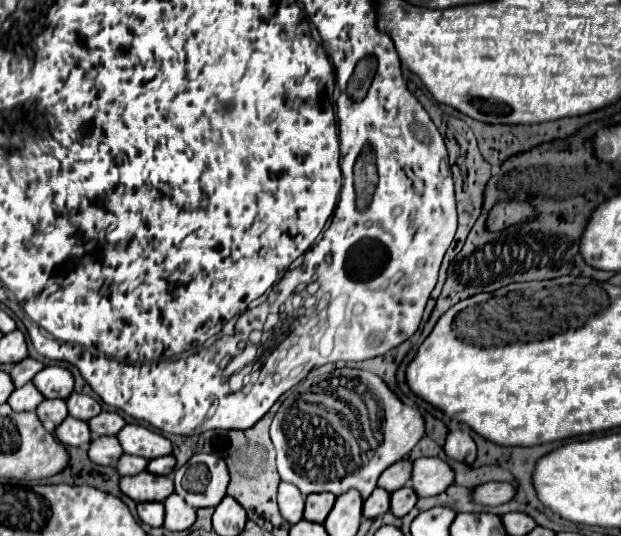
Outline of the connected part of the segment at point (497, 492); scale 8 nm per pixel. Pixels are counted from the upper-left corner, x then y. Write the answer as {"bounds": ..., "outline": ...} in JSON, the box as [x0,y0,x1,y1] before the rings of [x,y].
{"bounds":[474,483,516,505],"outline":[[[484,483],[474,489],[474,501],[482,505],[502,505],[512,501],[516,495],[516,487],[510,483]]]}

